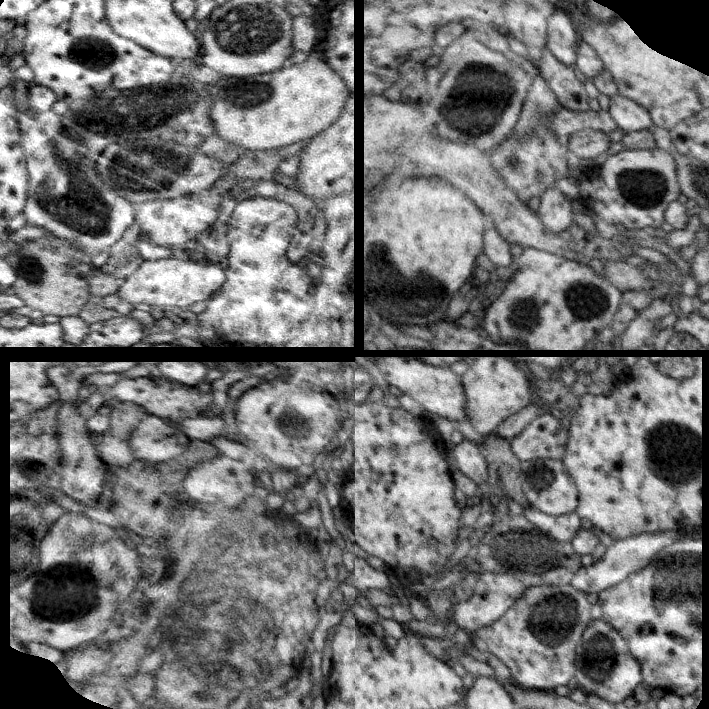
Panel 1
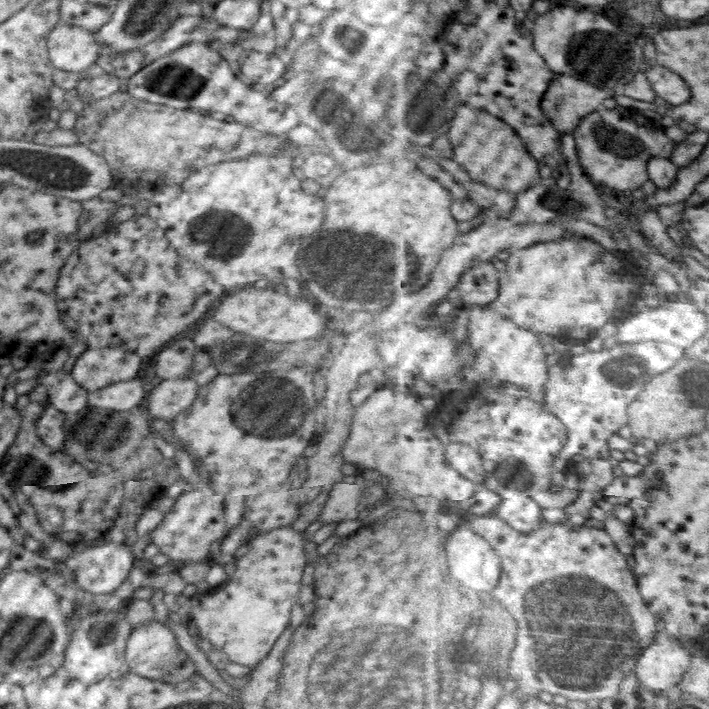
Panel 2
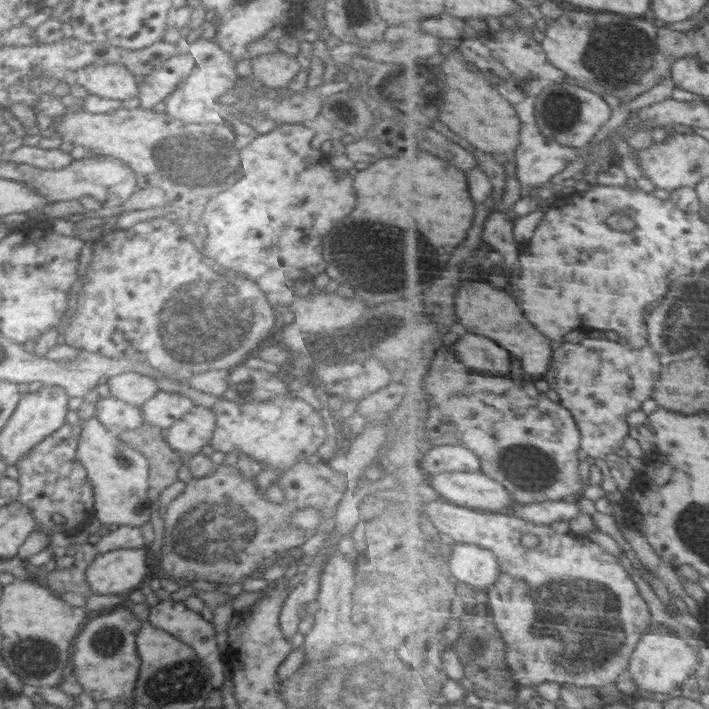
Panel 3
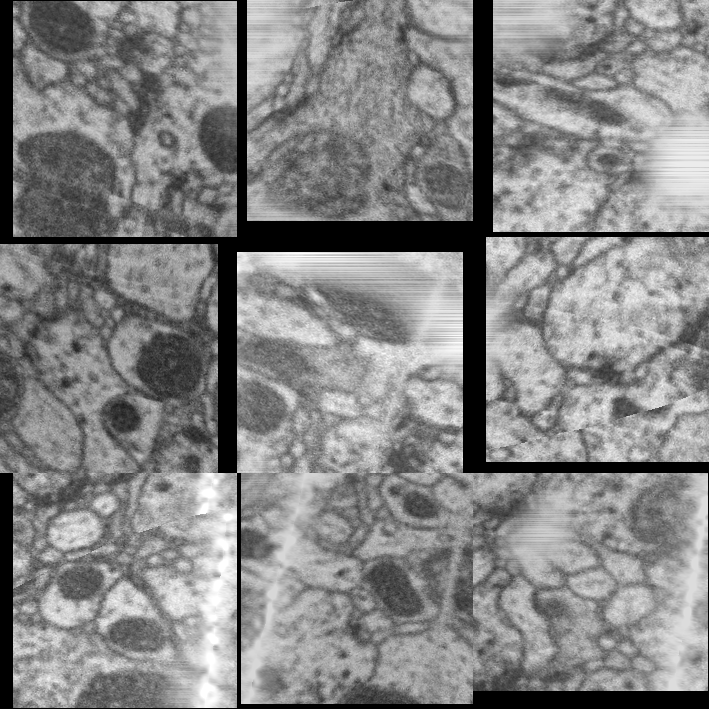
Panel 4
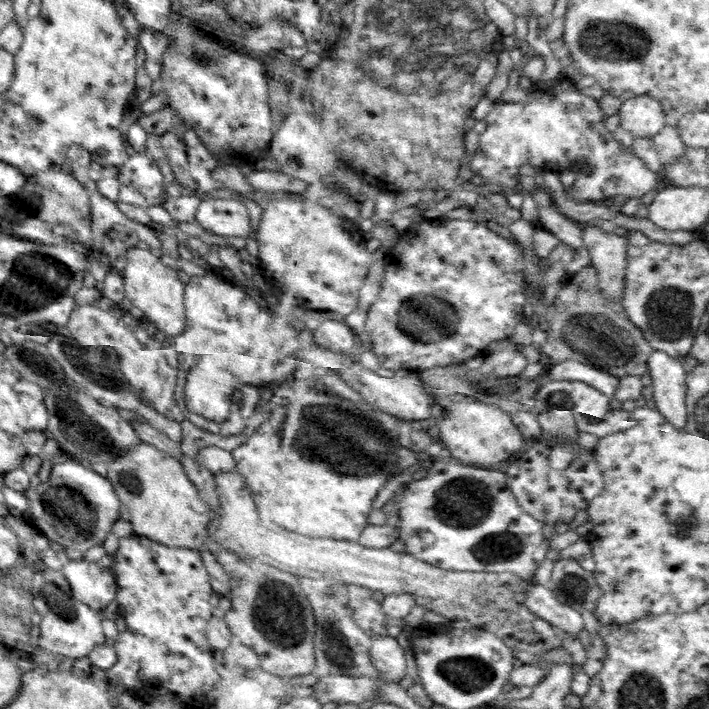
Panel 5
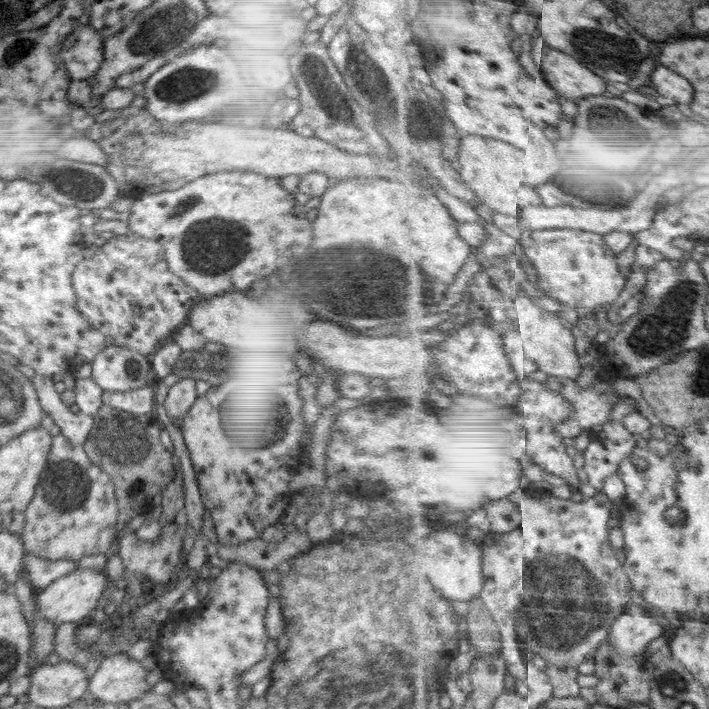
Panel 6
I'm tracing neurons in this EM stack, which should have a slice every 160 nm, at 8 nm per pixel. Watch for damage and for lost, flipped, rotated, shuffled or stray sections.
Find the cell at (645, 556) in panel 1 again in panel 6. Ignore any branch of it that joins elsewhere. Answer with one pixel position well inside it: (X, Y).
(76, 428)

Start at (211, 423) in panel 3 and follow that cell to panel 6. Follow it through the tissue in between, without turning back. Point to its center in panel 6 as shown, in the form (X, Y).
(180, 399)

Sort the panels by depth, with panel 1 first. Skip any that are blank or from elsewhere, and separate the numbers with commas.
1, 5, 6, 2, 4, 3

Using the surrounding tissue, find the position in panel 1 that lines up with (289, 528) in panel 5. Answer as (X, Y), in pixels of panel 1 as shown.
(425, 174)

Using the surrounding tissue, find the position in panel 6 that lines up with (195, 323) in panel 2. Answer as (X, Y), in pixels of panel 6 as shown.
(191, 331)

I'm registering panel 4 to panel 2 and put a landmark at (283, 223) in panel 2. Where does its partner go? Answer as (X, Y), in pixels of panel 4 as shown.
(324, 678)

